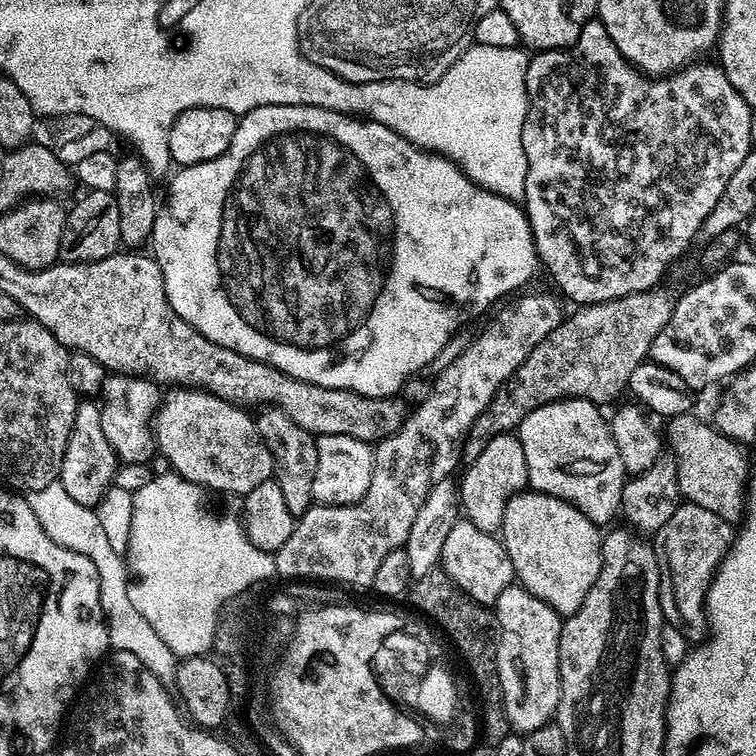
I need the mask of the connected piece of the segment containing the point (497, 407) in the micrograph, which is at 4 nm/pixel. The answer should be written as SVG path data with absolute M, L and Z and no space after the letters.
M660 291L635 292L601 304L586 304L577 307L573 316L567 315L563 323L530 350L530 358L498 389L492 404L474 418L474 426L464 437L463 459L476 460L486 450L486 442L515 433L522 418L530 410L538 410L538 406L569 398L590 400L597 406L619 401L620 391L627 389L630 374L634 374L634 366L649 359L654 338L670 322L674 300Z

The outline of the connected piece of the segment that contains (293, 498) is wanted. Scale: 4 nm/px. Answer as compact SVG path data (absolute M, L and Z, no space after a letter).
M268 406L261 412L264 413L255 417L256 429L263 438L264 445L272 452L276 485L282 490L282 496L286 498L286 506L293 517L299 518L314 504L312 483L314 474L318 470L316 437L302 426L298 426L298 422L294 422L294 418L290 418L290 414L280 408Z

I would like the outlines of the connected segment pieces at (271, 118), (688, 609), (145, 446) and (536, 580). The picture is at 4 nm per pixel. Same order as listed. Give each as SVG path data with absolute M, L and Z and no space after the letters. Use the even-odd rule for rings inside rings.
M275 104L274 106L258 106L254 110L243 113L239 117L236 129L234 130L234 138L230 138L230 146L218 158L214 158L210 162L202 162L201 164L189 164L181 167L176 177L171 177L172 185L168 188L168 201L163 201L162 207L156 213L156 221L154 222L154 230L150 237L151 255L156 261L156 265L162 270L162 278L166 286L166 294L170 306L187 322L190 326L194 326L206 338L210 338L210 342L214 342L218 346L226 346L230 350L234 350L238 354L248 356L252 360L261 360L263 364L274 366L278 370L282 370L286 374L290 374L299 380L305 380L311 384L318 386L326 386L327 388L341 388L342 390L350 390L357 392L363 396L396 396L399 388L411 378L415 372L423 373L430 362L434 362L434 358L440 350L442 350L450 342L452 336L461 331L471 320L476 320L491 304L499 305L503 296L511 297L513 294L519 293L524 283L535 274L536 268L538 272L538 257L536 255L536 242L532 237L532 228L528 225L528 217L525 209L521 207L515 200L507 200L506 197L491 192L489 188L484 188L481 184L476 184L464 172L456 161L449 159L447 156L441 155L439 152L425 150L411 144L406 138L402 138L394 130L390 130L386 126L382 126L373 120L365 120L354 116L343 116L340 112L331 112L325 108L315 108L314 106L302 106L301 104Z
M681 503L676 513L658 533L659 551L666 569L666 580L672 583L672 600L676 603L678 627L689 645L699 646L709 639L708 591L716 574L728 555L733 541L733 525L726 523L718 514L697 504ZM664 551L664 552L663 552Z
M105 375L99 395L104 396L100 404L102 434L116 451L117 457L126 464L148 464L151 456L157 455L154 421L156 410L162 399L161 385L147 376Z
M531 490L517 492L510 498L504 511L502 539L516 571L515 579L527 592L542 598L561 618L574 615L584 605L586 594L590 594L600 573L602 539L601 529L593 524L590 518L586 518L586 514L582 514L573 504L568 504L557 496Z

